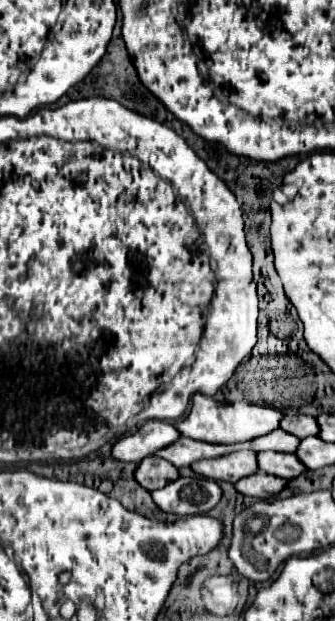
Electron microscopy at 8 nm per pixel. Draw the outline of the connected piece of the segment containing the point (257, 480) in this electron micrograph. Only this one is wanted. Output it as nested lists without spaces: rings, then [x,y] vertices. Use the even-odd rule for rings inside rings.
[[[257,471],[257,473],[253,473],[253,477],[245,477],[245,479],[237,481],[237,483],[235,483],[235,489],[237,489],[241,495],[247,495],[247,497],[269,499],[269,497],[277,495],[285,485],[287,485],[285,479]]]

